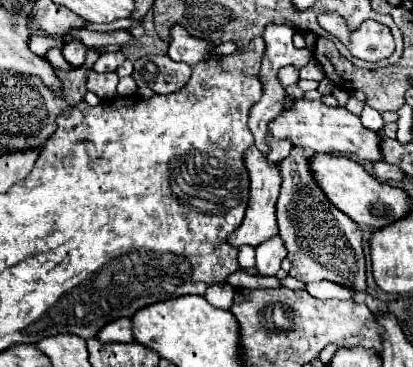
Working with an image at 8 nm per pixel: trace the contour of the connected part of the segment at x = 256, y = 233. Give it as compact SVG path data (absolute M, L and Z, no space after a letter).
M254 145L246 149L244 163L246 163L248 173L250 173L250 201L248 201L244 221L240 223L240 227L226 241L234 247L242 247L242 245L258 247L262 241L270 239L270 235L278 235L276 199L278 199L278 191L280 191L280 173L278 173L278 167L274 163L262 159L262 153Z

